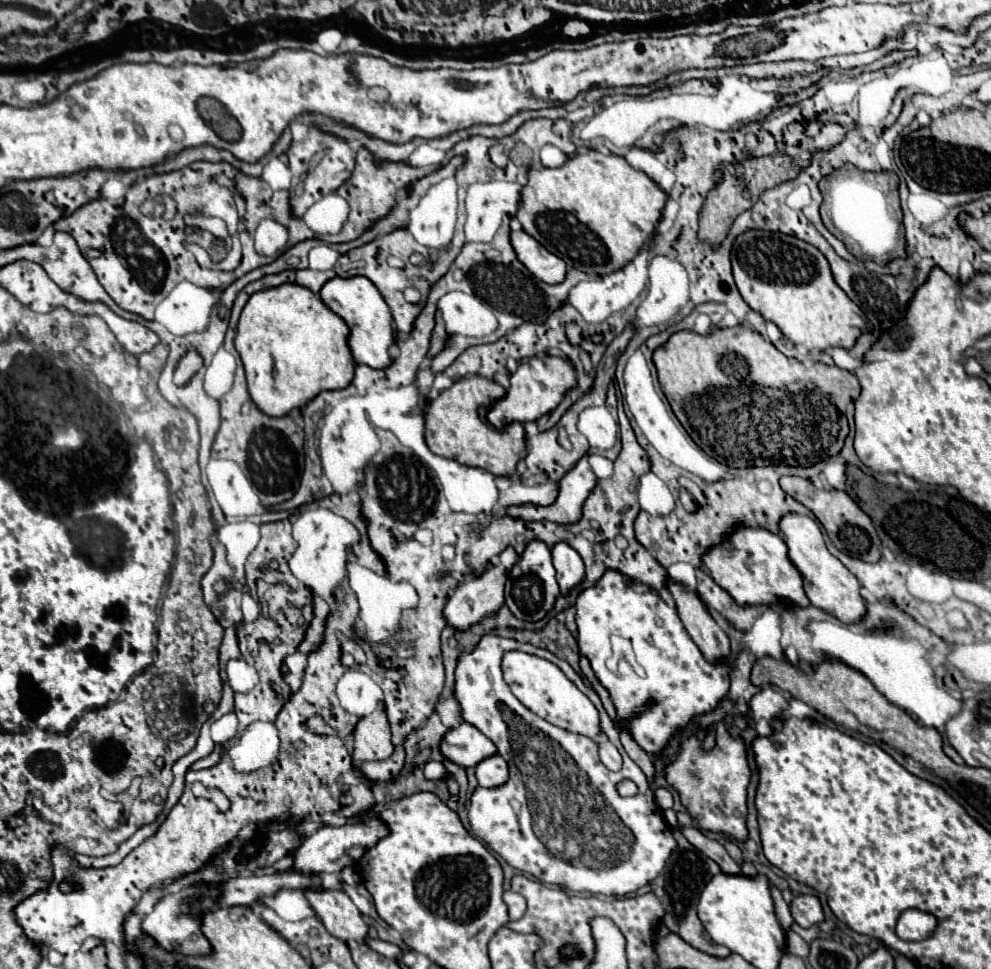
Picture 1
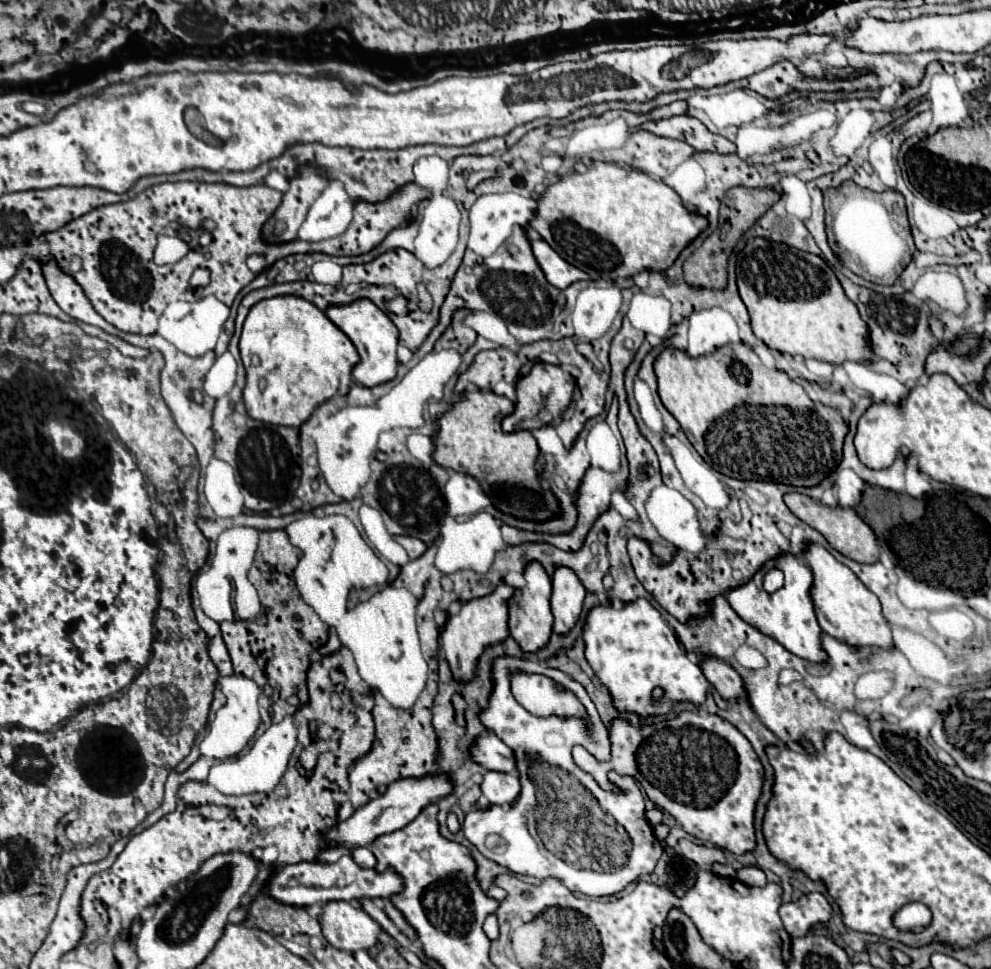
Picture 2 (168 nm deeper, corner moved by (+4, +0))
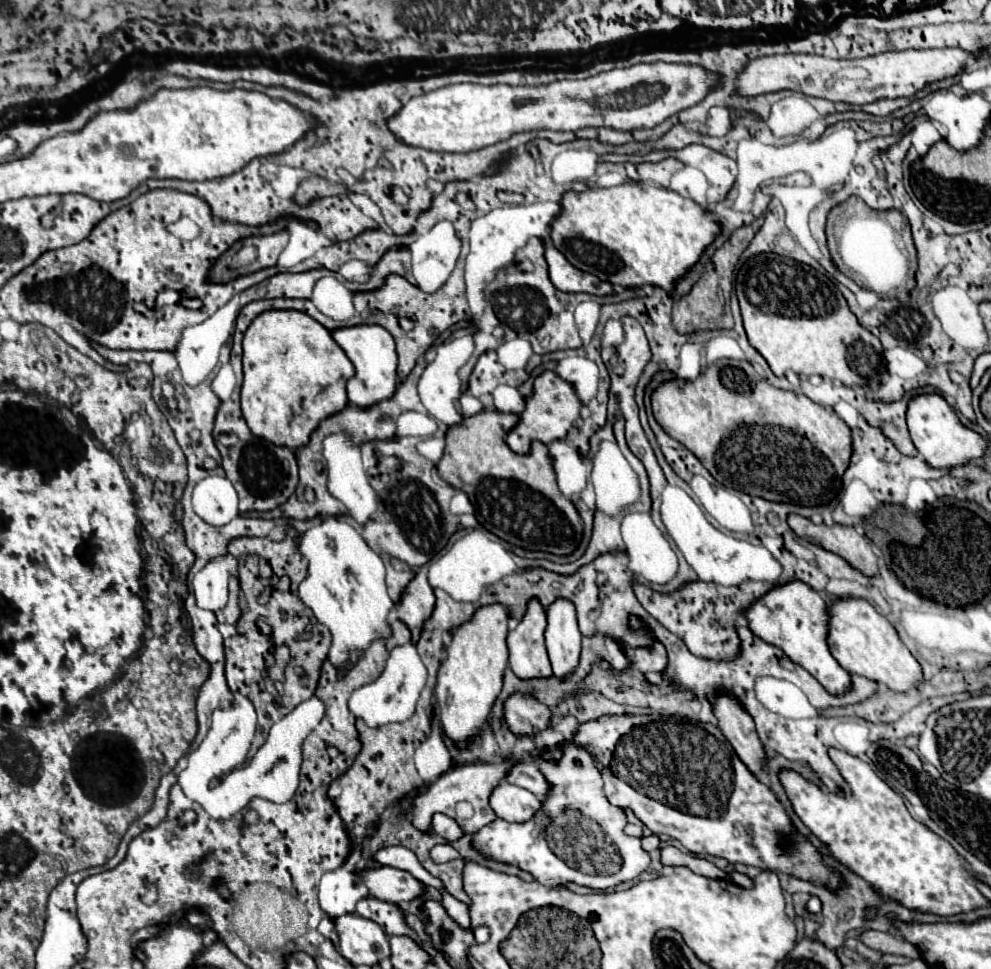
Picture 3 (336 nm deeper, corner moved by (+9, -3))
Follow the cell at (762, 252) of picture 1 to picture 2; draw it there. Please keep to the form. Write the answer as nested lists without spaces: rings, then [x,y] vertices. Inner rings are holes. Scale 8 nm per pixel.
[[[755,237],[737,255],[737,287],[743,303],[751,315],[751,327],[755,337],[759,337],[769,349],[789,355],[801,355],[805,359],[819,359],[831,365],[843,365],[845,361],[871,363],[875,353],[869,339],[869,327],[861,319],[857,307],[847,299],[839,279],[833,269],[817,255],[797,251],[785,243],[773,243]]]

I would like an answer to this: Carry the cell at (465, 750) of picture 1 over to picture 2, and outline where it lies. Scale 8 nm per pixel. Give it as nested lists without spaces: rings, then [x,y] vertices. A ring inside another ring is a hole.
[[[485,733],[477,737],[475,745],[471,747],[471,755],[485,769],[501,773],[515,771],[515,753],[495,733]]]

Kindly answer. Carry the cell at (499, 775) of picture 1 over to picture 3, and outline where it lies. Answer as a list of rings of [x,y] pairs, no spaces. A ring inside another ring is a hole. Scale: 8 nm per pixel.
[[[502,780],[490,794],[490,806],[502,820],[526,822],[540,810],[540,800],[528,790]]]

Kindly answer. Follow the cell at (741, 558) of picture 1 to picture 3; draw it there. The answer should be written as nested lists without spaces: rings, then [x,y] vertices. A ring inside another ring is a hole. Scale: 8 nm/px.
[[[790,580],[786,584],[774,586],[762,598],[754,600],[744,610],[744,616],[748,620],[748,628],[758,638],[772,646],[778,646],[792,662],[804,666],[830,694],[842,694],[850,688],[850,674],[834,660],[826,646],[828,634],[826,602],[806,582]]]

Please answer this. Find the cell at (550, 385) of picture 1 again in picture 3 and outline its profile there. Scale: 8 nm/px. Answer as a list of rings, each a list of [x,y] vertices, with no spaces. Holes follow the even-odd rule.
[[[542,372],[534,380],[534,394],[530,398],[526,398],[526,406],[520,414],[520,422],[508,432],[506,444],[518,454],[526,454],[530,450],[532,440],[540,440],[540,442],[548,444],[552,440],[564,438],[566,432],[572,428],[572,424],[578,418],[580,418],[580,400],[578,400],[574,388],[566,380],[562,380],[558,374]]]

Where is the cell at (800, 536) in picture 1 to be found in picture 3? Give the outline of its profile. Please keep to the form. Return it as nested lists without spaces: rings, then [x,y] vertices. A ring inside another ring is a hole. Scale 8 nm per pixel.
[[[838,598],[828,602],[828,648],[832,652],[832,656],[838,660],[838,664],[848,670],[850,674],[858,674],[858,676],[866,676],[870,680],[882,682],[892,690],[898,692],[906,692],[908,688],[912,688],[916,684],[916,680],[922,680],[922,668],[916,662],[916,658],[910,654],[910,650],[902,644],[902,640],[898,638],[898,632],[894,630],[894,626],[882,616],[878,614],[878,610],[862,598]]]

